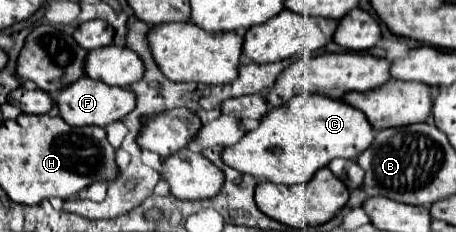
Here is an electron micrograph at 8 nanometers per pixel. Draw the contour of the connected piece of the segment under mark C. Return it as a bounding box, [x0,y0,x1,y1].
[221,93,373,185]

